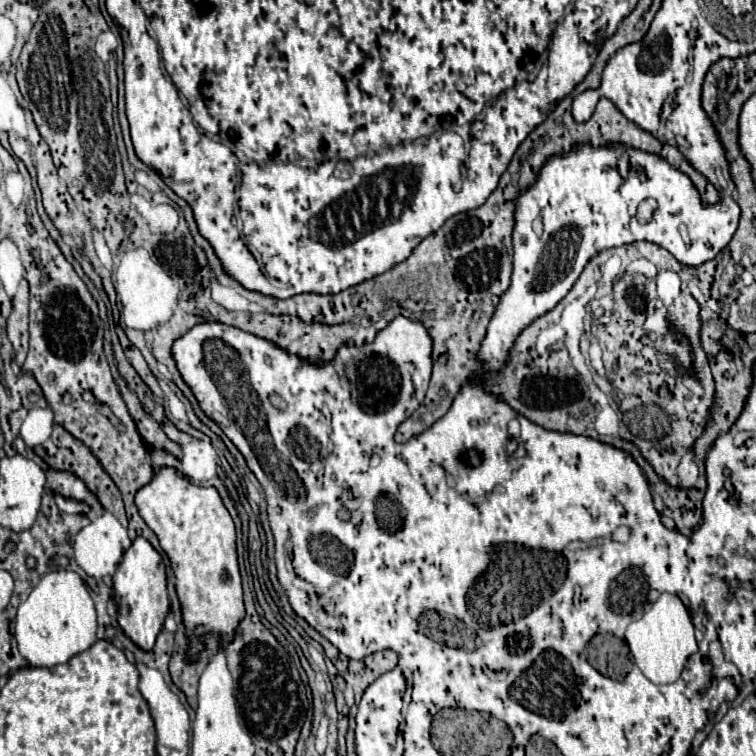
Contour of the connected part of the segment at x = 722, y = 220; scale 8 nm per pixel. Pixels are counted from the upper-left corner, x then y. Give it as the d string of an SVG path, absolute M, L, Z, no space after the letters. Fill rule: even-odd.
M580 145L566 155L550 157L541 169L538 181L516 198L510 287L502 293L500 303L486 327L486 337L480 343L476 361L486 371L502 373L504 365L510 361L510 351L516 343L516 337L534 319L552 311L572 289L584 265L604 249L620 247L634 241L650 241L670 251L676 257L676 261L688 267L698 267L714 259L730 243L734 229L738 227L738 217L740 217L740 207L730 197L730 191L722 189L720 195L724 203L720 201L716 205L702 205L700 195L696 193L696 187L684 173L680 173L678 169L672 169L658 155L632 149L626 145L610 145L610 147ZM646 197L654 197L658 201L658 211L656 211L656 217L648 225L640 225L636 219L636 207Z

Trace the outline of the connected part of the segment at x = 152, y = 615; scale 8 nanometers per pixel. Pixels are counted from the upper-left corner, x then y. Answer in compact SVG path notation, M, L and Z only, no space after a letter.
M136 537L132 545L124 551L124 557L112 581L120 627L138 647L150 651L154 647L156 635L164 625L164 617L170 611L170 601L166 593L166 571L160 553L144 537Z

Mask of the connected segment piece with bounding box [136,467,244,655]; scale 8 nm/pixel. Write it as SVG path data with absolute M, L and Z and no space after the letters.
M158 467L154 469L152 481L144 485L144 489L138 489L136 507L146 525L156 533L176 575L182 617L192 639L190 655L202 649L198 639L202 633L214 631L222 643L228 643L244 617L244 601L234 523L216 487L194 485L174 467Z

